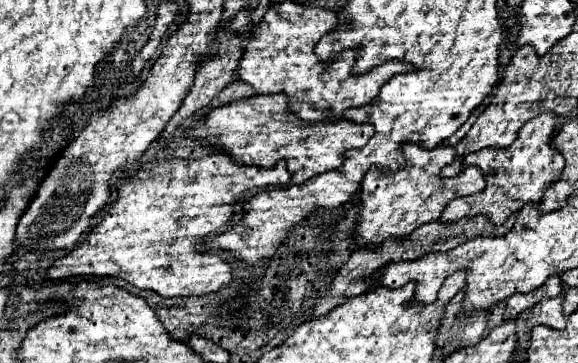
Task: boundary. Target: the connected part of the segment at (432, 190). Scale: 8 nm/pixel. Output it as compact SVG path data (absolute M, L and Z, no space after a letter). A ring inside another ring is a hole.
M406 143L406 145L402 147L406 157L404 169L400 169L398 173L384 175L376 166L372 166L362 179L360 213L354 229L354 239L356 239L356 245L360 247L374 249L372 245L382 245L384 239L388 237L406 239L416 227L430 221L438 221L440 213L452 199L474 195L486 187L484 175L476 167L462 169L462 173L456 175L454 179L440 177L440 169L452 163L454 159L454 153L456 153L454 147L440 145L428 151L414 143Z

